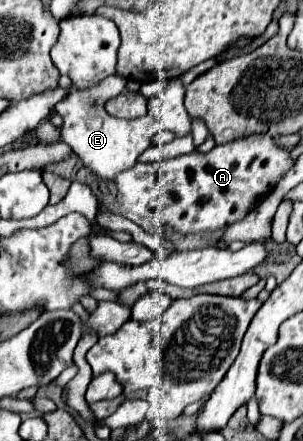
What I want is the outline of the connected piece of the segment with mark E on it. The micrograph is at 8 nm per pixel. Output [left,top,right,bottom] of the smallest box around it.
[55,74,191,180]

